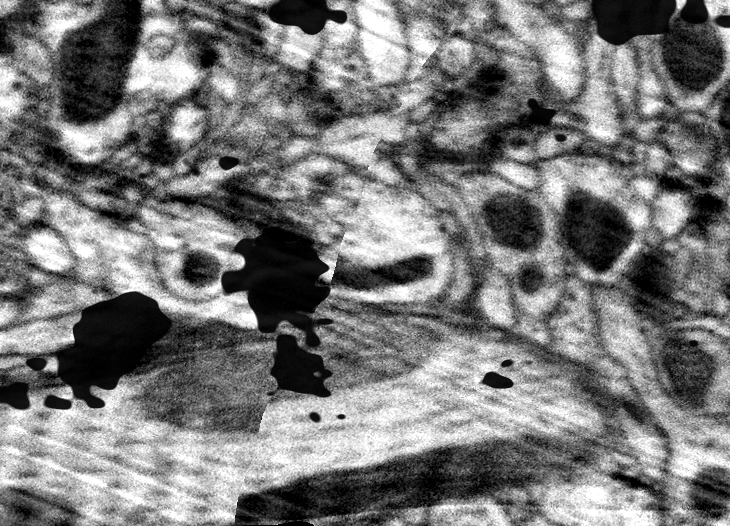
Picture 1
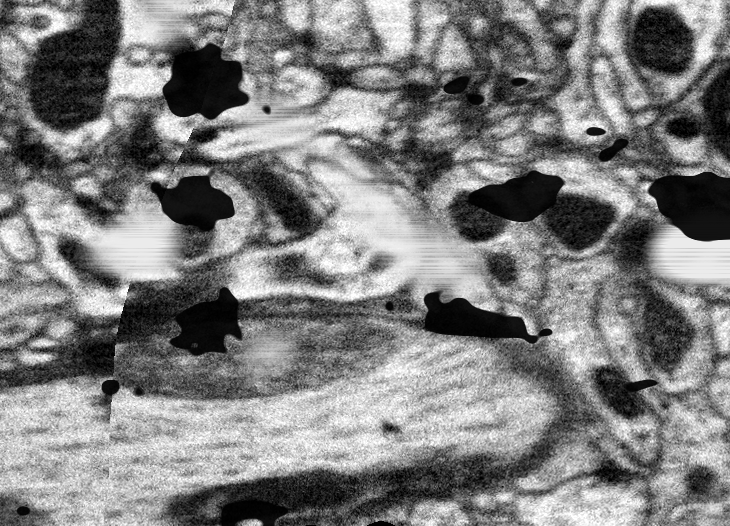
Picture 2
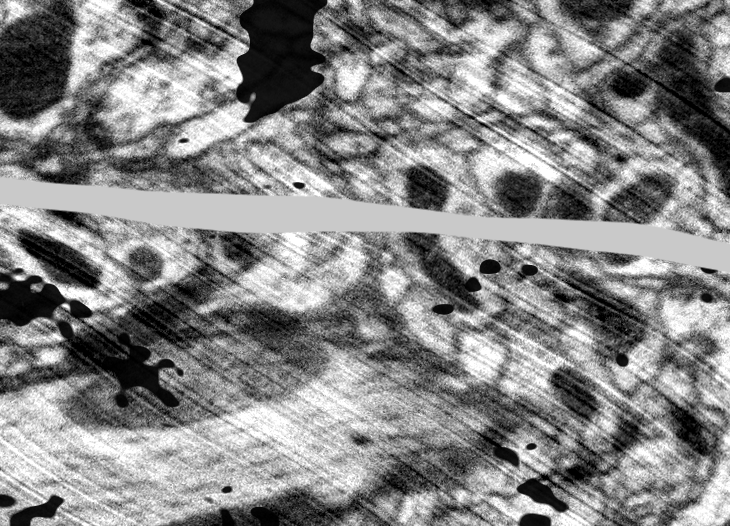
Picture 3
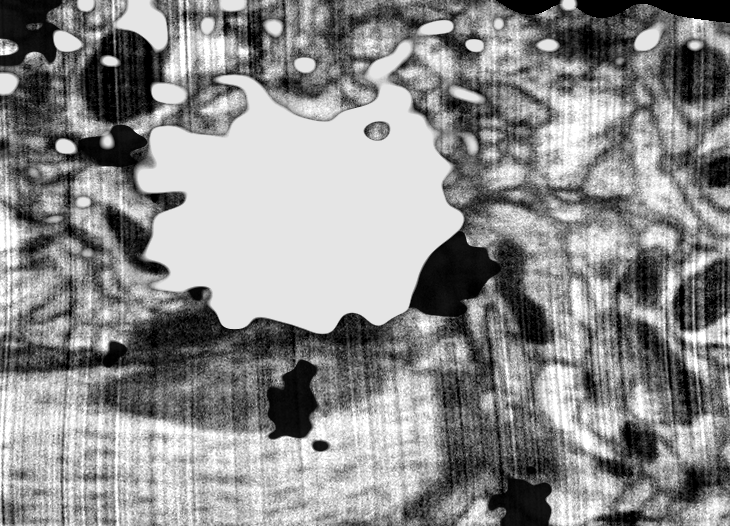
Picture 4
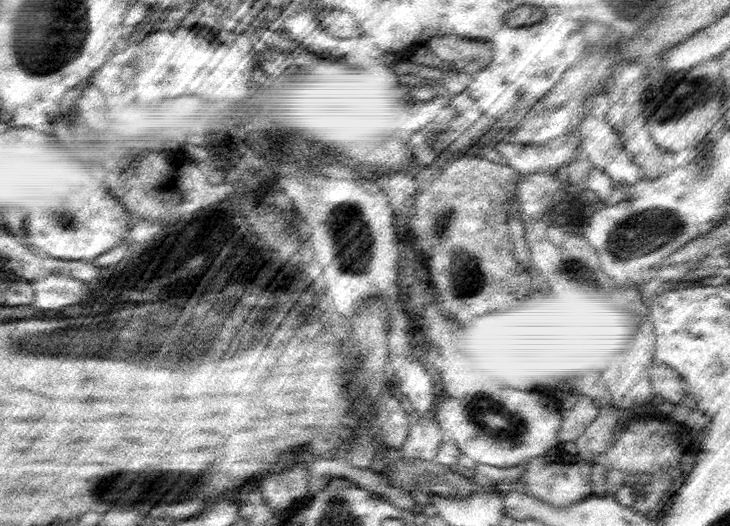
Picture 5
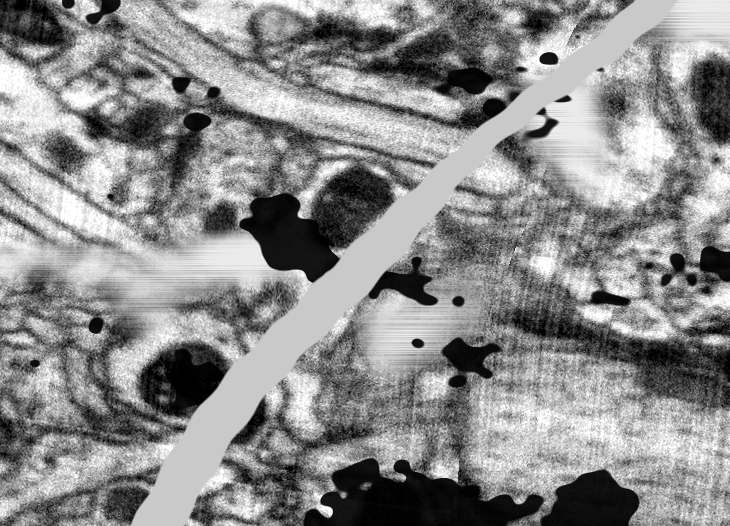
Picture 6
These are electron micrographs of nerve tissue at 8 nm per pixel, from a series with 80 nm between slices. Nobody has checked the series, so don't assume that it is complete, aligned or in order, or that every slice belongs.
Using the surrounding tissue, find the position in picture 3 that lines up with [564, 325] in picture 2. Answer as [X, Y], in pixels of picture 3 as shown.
[516, 334]

